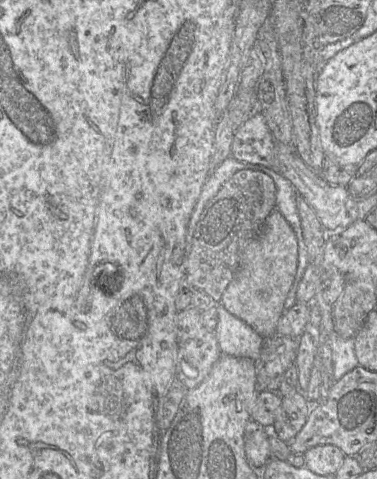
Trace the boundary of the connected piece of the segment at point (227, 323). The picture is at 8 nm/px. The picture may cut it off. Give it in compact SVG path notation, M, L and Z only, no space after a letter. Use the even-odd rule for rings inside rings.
M217 305L218 323L214 330L221 353L257 361L261 354L264 338L249 325Z

